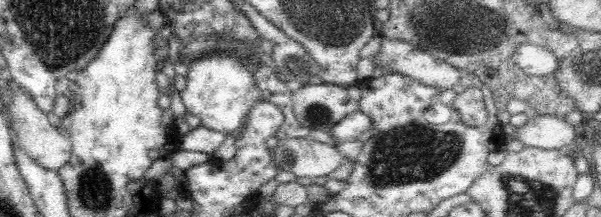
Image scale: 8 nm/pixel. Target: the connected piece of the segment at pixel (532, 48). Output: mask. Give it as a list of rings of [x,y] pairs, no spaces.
[[[531,42],[518,45],[514,49],[512,59],[530,76],[549,75],[559,66],[559,60],[552,49]]]

